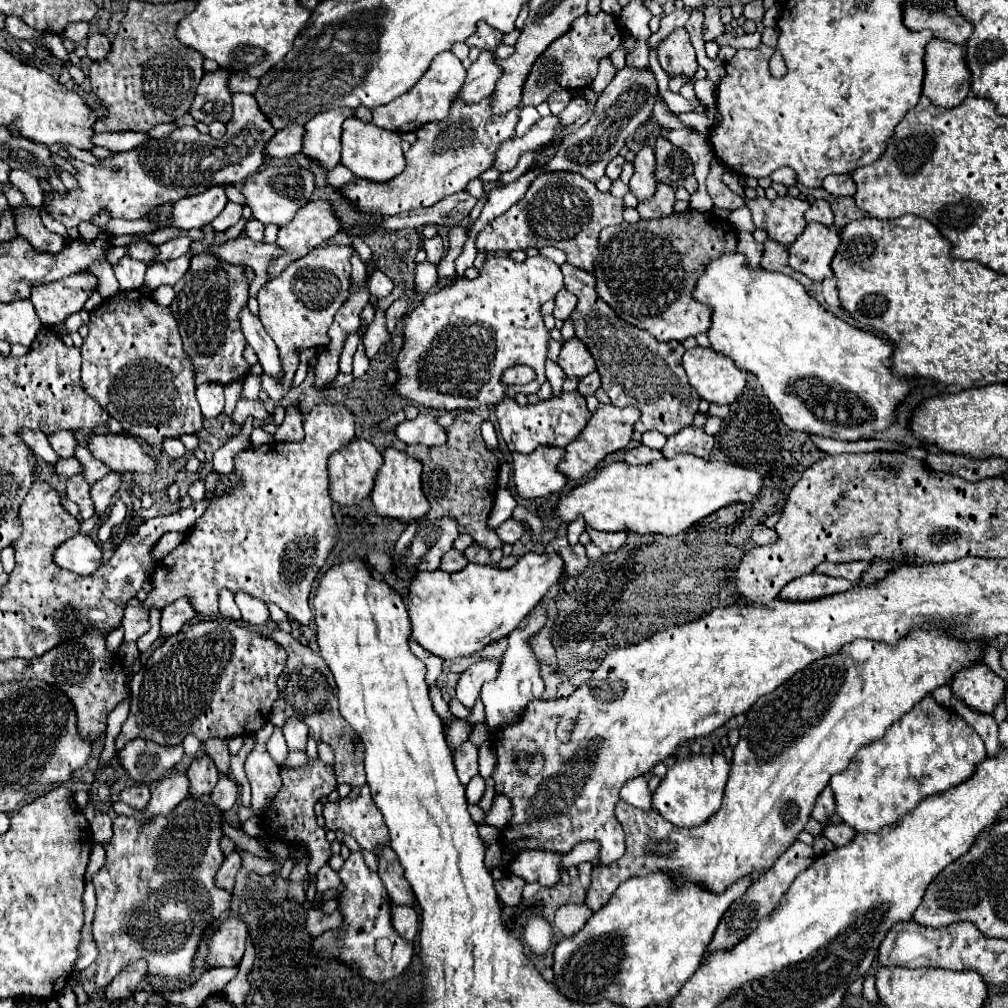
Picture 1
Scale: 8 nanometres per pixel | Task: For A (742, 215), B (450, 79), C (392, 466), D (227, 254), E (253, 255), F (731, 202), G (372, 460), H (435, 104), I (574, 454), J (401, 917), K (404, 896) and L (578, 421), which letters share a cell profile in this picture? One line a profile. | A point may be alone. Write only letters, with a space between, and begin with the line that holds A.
A
B H
C
D E
F
G
I
J
K
L

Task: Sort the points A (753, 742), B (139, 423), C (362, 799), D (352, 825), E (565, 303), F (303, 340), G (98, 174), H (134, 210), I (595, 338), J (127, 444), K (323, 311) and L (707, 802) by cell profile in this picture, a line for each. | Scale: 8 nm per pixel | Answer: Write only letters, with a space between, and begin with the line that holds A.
A
B
C D
E
F K
G H
I
J
L

